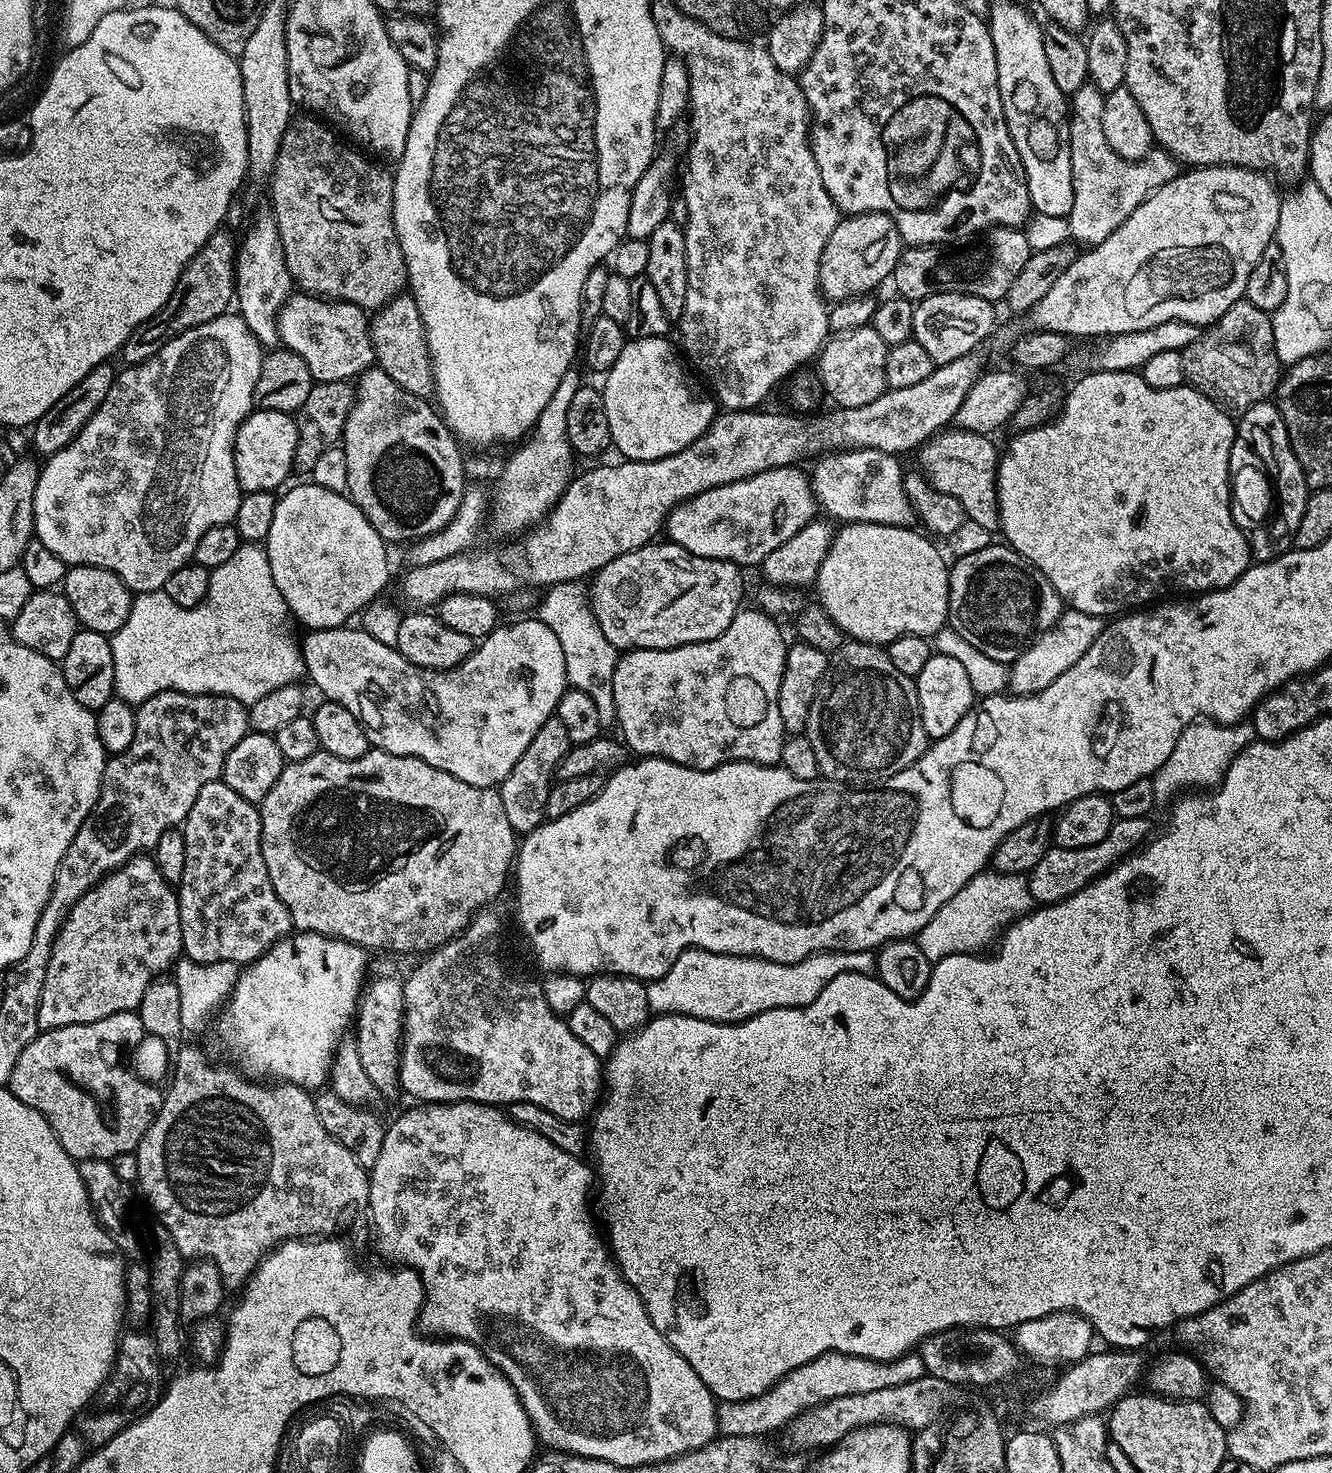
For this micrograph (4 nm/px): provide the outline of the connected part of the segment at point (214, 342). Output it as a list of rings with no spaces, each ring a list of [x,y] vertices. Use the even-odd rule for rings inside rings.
[[[225,314],[210,322],[202,322],[202,326],[178,333],[170,342],[166,342],[166,346],[162,346],[162,350],[158,350],[158,354],[146,358],[146,362],[121,367],[117,371],[116,381],[110,386],[110,394],[106,394],[102,406],[94,410],[86,426],[82,426],[79,434],[62,450],[43,461],[38,486],[34,490],[35,539],[40,540],[46,550],[58,554],[65,565],[85,564],[112,570],[134,594],[161,591],[166,578],[192,560],[198,538],[202,538],[210,526],[231,524],[236,519],[242,493],[238,474],[234,470],[234,446],[242,422],[254,411],[254,386],[258,386],[258,374],[262,370],[265,355],[265,349],[254,338],[254,334],[250,334],[250,326],[246,326],[243,318],[239,314]]]

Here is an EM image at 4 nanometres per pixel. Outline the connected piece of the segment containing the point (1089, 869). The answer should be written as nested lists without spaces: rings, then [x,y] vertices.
[[[1145,818],[1113,819],[1110,834],[1102,838],[1102,842],[1094,842],[1094,846],[1078,846],[1077,848],[1062,848],[1049,846],[1046,854],[1038,858],[1038,866],[1027,873],[1028,889],[1037,905],[1058,904],[1070,894],[1082,890],[1100,875],[1113,868],[1125,856],[1131,856],[1137,848],[1149,839],[1149,821]]]

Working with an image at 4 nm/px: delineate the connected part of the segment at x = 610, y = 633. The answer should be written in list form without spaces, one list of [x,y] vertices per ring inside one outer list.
[[[653,542],[622,554],[591,577],[587,593],[602,634],[617,650],[677,648],[718,638],[741,611],[741,565],[690,554],[671,542]]]

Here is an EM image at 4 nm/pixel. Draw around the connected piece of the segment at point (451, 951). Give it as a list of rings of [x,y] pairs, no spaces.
[[[481,910],[473,916],[471,922],[465,926],[464,931],[459,936],[455,936],[452,940],[447,940],[440,948],[435,948],[434,951],[427,953],[416,964],[416,969],[404,980],[404,1030],[400,1042],[400,1088],[403,1091],[408,1091],[413,1096],[413,1101],[416,1102],[451,1102],[454,1100],[473,1100],[476,1104],[491,1104],[493,1106],[507,1106],[514,1102],[534,1102],[534,1106],[542,1106],[542,1110],[550,1110],[550,1114],[554,1114],[563,1120],[583,1121],[595,1109],[598,1101],[602,1096],[602,1060],[601,1057],[594,1055],[587,1046],[582,1046],[582,1042],[578,1042],[578,1038],[574,1038],[574,1034],[570,1034],[570,1026],[565,1017],[558,1015],[554,1010],[550,1010],[550,1006],[546,1002],[546,994],[542,994],[542,986],[540,980],[534,978],[531,980],[528,976],[519,976],[516,972],[511,972],[504,965],[504,956],[500,953],[500,935],[504,932],[504,920],[498,913],[493,910]]]

